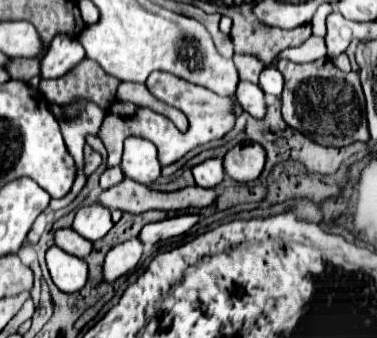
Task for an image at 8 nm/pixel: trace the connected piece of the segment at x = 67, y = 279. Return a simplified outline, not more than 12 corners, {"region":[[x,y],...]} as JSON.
{"region":[[47,250],[47,268],[61,292],[77,292],[87,282],[87,262]]}

